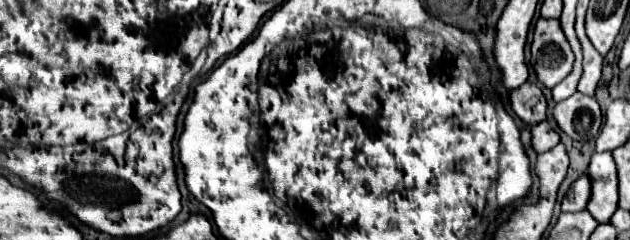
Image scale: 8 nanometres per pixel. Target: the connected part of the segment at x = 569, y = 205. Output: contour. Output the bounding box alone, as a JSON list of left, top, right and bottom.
[561,174,591,212]

